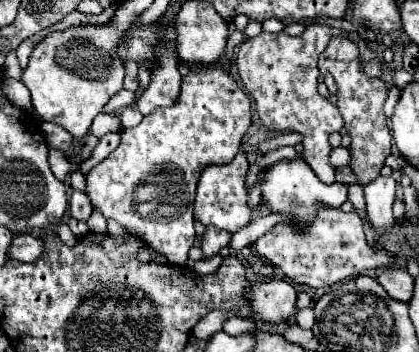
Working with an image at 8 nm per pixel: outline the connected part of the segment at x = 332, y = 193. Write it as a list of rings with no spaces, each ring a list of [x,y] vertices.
[[[293,160],[293,162],[277,162],[273,166],[267,168],[267,174],[265,174],[265,180],[263,180],[263,186],[261,186],[261,192],[263,192],[263,200],[267,202],[267,206],[273,210],[273,212],[287,212],[291,218],[289,220],[295,220],[299,224],[305,224],[305,222],[311,222],[315,220],[317,216],[317,200],[329,204],[331,208],[339,208],[345,200],[347,200],[347,186],[345,184],[323,184],[315,172],[311,170],[311,166],[303,160]]]

